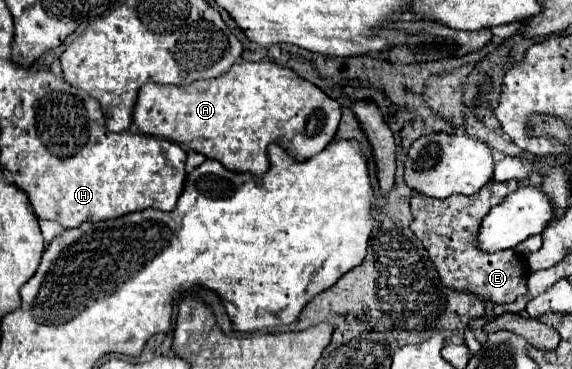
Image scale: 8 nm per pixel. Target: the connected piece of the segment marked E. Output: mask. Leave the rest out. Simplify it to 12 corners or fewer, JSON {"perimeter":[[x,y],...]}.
{"perimeter":[[516,180],[412,196],[412,232],[442,284],[494,304],[526,294],[526,258],[478,252]]}

